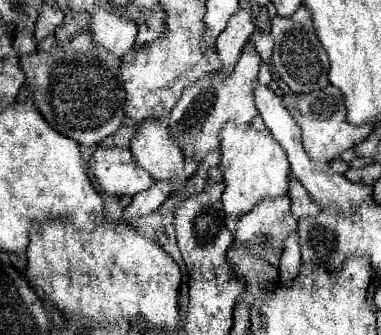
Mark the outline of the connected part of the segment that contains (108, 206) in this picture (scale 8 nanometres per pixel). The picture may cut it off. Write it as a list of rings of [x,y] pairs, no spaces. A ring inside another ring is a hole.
[[[101,193],[103,201],[105,201],[105,217],[109,221],[118,221],[123,213],[123,207],[127,207],[131,203],[133,197],[111,197],[107,193]]]

